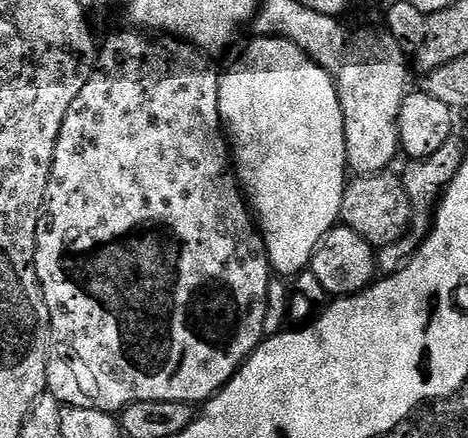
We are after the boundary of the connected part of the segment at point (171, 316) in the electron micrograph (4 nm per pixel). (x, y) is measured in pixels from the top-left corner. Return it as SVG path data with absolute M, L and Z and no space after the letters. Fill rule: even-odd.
M136 29L121 30L118 34L110 36L106 42L100 43L97 52L97 68L94 70L91 80L75 96L75 104L67 108L67 116L63 120L63 128L59 132L59 140L55 144L55 156L51 164L51 180L47 184L47 196L45 197L45 210L41 214L41 223L37 233L37 247L35 248L35 268L39 276L41 291L45 297L45 303L49 309L49 315L53 321L53 351L49 354L49 367L47 368L48 393L56 396L62 406L74 406L75 408L95 408L96 410L108 410L120 412L125 407L135 404L139 400L179 400L204 404L213 395L217 394L237 374L240 366L257 351L258 346L265 341L267 335L264 324L268 312L268 288L271 281L271 267L265 240L261 237L260 229L251 213L247 199L238 183L235 167L231 157L231 147L227 141L227 135L223 129L221 113L219 112L219 84L221 79L218 71L213 71L213 66L208 62L206 55L196 46L176 36L154 36L149 32L138 32Z

